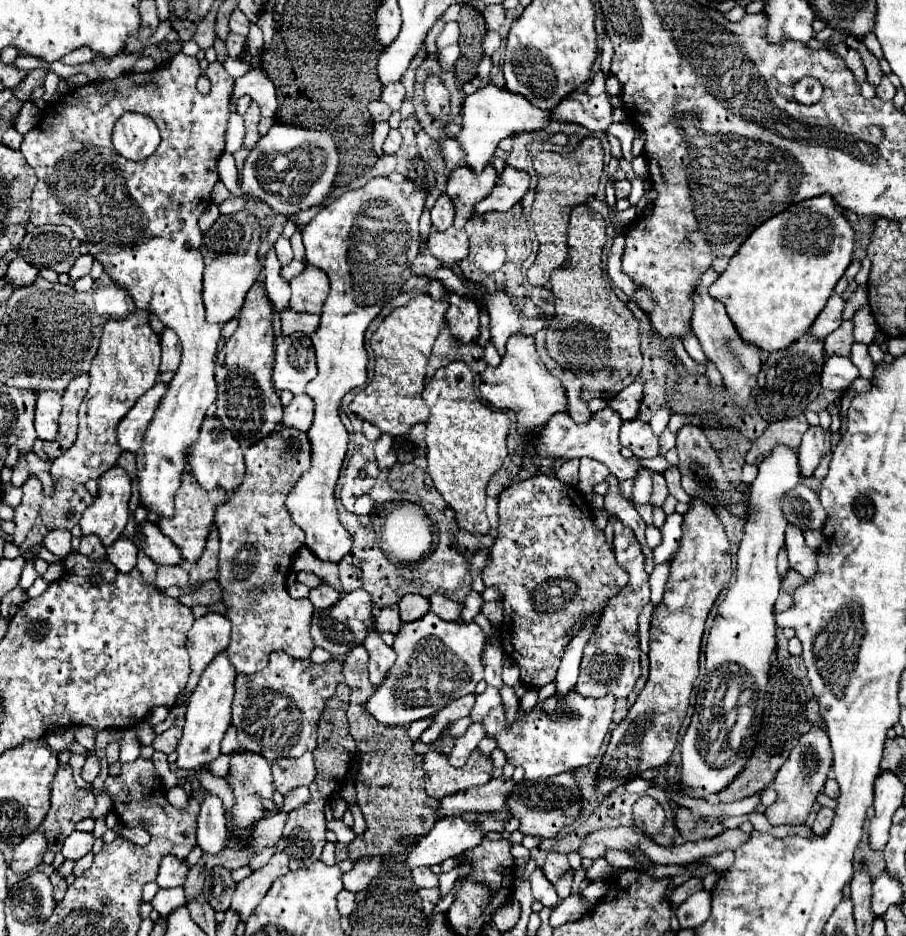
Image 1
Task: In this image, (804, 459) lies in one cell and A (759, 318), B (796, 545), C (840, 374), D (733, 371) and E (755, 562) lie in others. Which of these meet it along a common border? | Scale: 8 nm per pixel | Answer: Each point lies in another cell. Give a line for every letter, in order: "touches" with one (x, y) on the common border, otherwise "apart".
A: apart
B: apart
C: apart
D: apart
E: touches (798, 464)

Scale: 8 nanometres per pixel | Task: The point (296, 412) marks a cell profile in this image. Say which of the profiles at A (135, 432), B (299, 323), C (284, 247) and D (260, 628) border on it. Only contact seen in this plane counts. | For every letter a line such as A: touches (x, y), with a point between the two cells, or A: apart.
A: apart
B: apart
C: apart
D: touches (294, 429)

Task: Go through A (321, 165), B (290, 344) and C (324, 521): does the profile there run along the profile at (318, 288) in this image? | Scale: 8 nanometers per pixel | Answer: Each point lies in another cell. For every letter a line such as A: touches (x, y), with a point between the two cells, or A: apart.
A: apart
B: apart
C: touches (328, 281)

